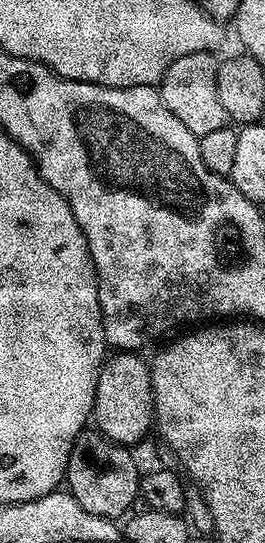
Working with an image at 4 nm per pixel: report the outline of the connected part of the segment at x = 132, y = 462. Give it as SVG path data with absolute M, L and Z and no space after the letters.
M82 431L71 447L71 455L65 468L64 484L68 493L79 499L79 504L86 511L114 519L124 518L134 508L133 500L136 502L139 497L137 461L129 454L132 452L126 446L115 443L105 433L89 432Z

